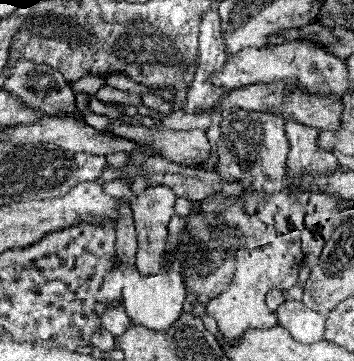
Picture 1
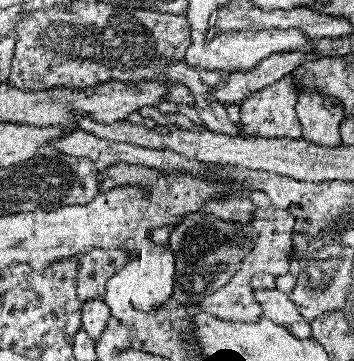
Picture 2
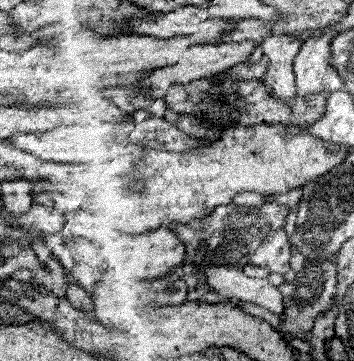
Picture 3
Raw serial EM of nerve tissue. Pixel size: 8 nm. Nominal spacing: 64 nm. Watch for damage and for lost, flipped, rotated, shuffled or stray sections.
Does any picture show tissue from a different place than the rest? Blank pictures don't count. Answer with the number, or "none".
none

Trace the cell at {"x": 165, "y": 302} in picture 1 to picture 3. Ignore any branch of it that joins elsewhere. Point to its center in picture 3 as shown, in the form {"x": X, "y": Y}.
{"x": 136, "y": 258}

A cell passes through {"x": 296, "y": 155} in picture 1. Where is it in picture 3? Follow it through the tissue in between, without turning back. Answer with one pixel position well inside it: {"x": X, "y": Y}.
{"x": 312, "y": 67}

